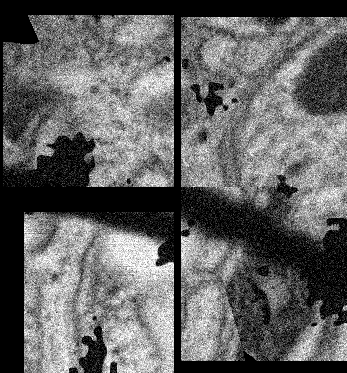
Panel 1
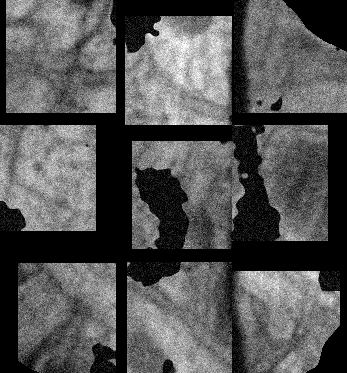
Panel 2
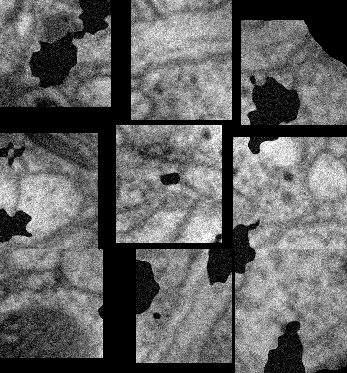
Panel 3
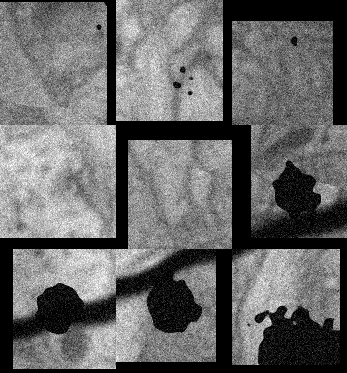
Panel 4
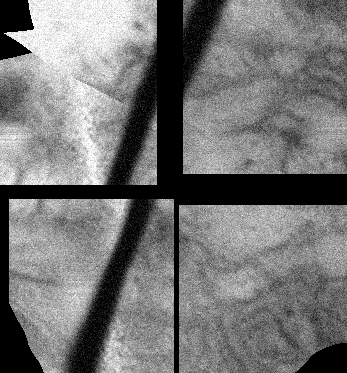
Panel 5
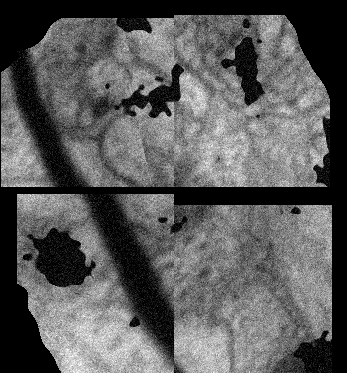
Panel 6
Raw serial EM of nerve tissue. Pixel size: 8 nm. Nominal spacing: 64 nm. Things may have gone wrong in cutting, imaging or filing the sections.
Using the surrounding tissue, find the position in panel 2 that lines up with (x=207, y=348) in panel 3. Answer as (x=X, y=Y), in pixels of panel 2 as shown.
(x=296, y=79)

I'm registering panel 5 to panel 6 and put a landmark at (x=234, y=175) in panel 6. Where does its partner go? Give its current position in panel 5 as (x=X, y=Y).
(x=153, y=294)

